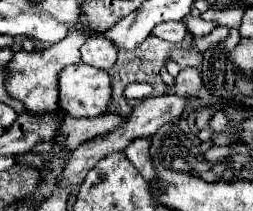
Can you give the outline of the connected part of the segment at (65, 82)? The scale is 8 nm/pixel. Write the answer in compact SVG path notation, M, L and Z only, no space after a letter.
M84 62L76 66L68 66L60 74L60 106L70 116L100 116L108 110L112 86L110 76L106 70L96 70L94 66L88 66Z

